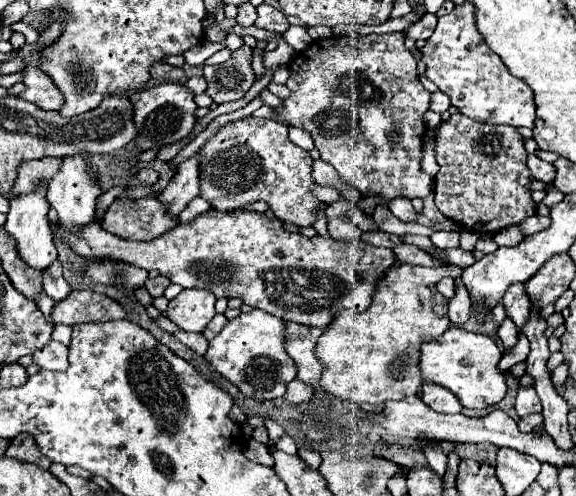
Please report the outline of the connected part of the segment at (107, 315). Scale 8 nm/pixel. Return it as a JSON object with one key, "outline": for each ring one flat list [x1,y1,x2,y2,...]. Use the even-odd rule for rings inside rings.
{"outline":[[72,290,68,298,54,304,52,318,56,324,84,324,84,322,108,322,126,318,126,310,106,294,92,290]]}

